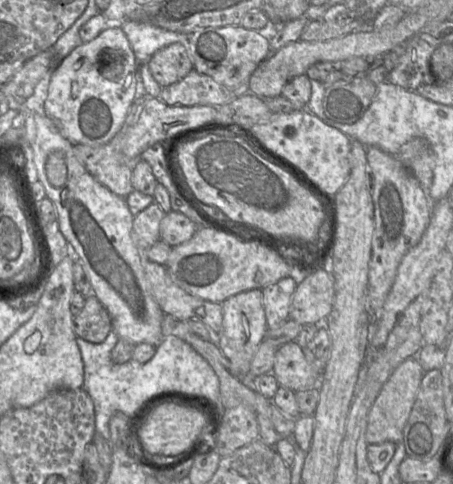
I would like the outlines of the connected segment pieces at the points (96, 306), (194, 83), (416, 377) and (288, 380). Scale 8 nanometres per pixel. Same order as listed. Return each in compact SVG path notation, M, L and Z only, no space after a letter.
M96 296L86 298L82 311L74 316L73 322L76 335L91 343L102 343L112 330L111 317Z
M192 69L183 79L163 87L158 98L170 106L210 105L219 107L237 97L234 97L233 92L229 88L217 83L210 76L200 74L195 69Z
M409 357L400 363L382 386L368 413L366 440L368 444L386 441L395 444L403 442L403 428L410 415L421 380L425 374L416 357Z
M295 341L277 349L272 374L280 386L294 392L317 387L321 377L321 373L316 372L306 359L303 348Z

